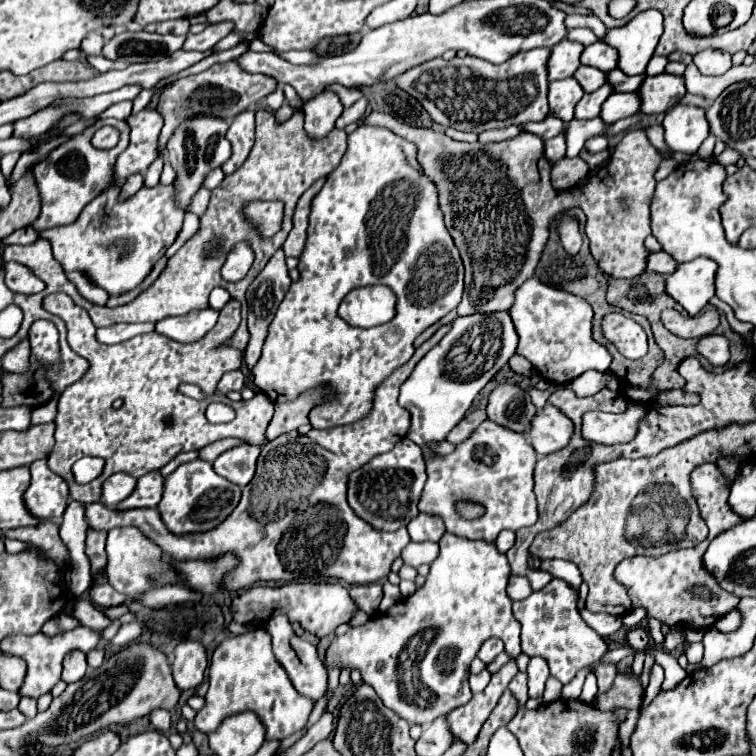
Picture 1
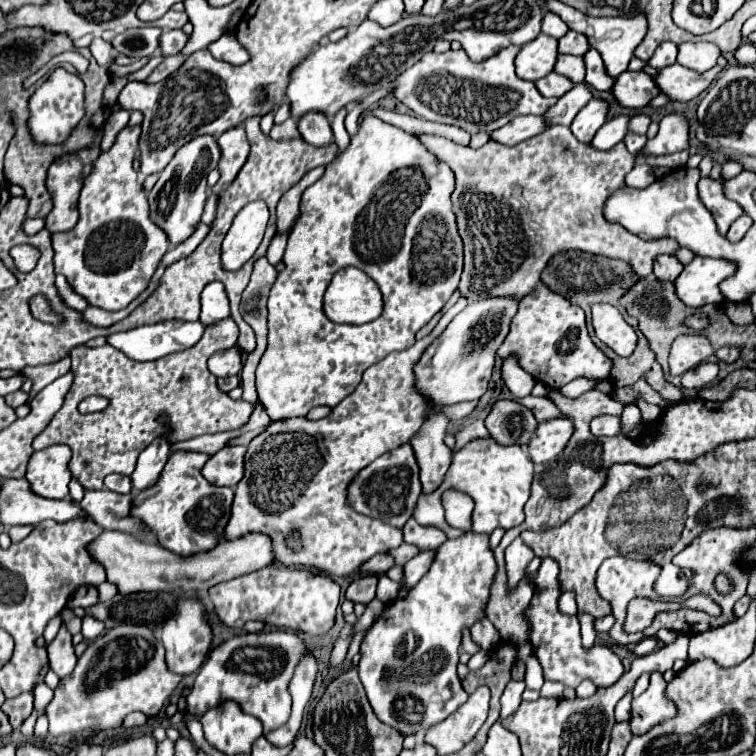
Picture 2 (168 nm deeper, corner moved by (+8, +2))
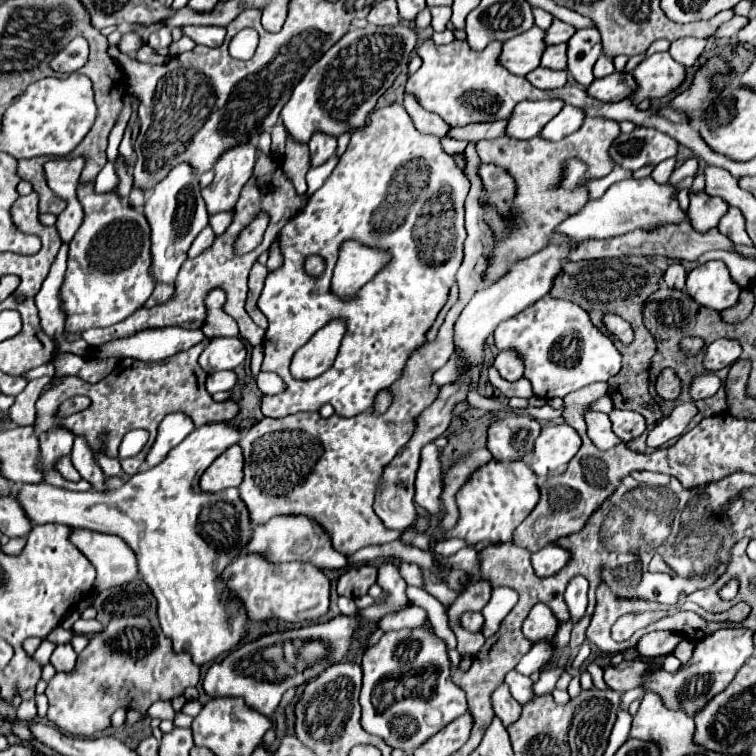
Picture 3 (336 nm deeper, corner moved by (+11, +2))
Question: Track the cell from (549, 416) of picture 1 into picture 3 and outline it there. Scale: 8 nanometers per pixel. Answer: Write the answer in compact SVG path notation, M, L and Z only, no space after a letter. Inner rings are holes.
M568 424L546 426L546 428L542 428L542 432L536 440L534 452L528 454L528 458L524 458L524 462L540 478L546 478L546 476L554 474L560 466L566 466L576 456L580 446L582 446L582 440L572 426L568 426Z

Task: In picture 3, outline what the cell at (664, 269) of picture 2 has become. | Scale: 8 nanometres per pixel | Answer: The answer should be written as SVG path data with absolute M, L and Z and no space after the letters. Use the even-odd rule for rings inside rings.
M674 264L674 266L668 266L666 274L664 274L664 280L670 288L676 288L676 290L684 290L686 286L686 272L680 264Z

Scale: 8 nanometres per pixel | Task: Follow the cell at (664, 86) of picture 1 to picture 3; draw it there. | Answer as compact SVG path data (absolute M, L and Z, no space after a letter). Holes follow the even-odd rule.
M614 72L606 78L600 78L600 80L594 80L586 94L596 98L596 100L602 100L602 102L620 102L624 98L628 98L628 94L634 90L634 78L632 74L624 74L624 72Z

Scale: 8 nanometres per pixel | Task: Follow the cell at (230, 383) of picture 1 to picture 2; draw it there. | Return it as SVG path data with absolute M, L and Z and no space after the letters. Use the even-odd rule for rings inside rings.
M231 348L231 350L223 350L223 352L213 354L209 358L209 370L217 378L237 376L241 372L241 352L237 348Z

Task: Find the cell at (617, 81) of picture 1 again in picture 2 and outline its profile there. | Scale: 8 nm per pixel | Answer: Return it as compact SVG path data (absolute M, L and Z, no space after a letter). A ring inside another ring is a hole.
M591 48L591 50L583 56L583 60L585 60L585 66L587 66L585 82L587 82L589 86L593 86L595 90L599 90L599 92L611 92L611 88L613 88L613 84L615 84L615 78L611 78L611 76L607 74L599 52Z

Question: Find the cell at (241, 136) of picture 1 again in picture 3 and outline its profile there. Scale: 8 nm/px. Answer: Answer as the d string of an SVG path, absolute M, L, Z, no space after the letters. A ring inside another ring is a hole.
M254 144L236 146L236 150L228 150L228 154L224 154L224 158L220 158L220 162L216 162L212 184L206 186L206 188L202 188L202 198L206 202L206 208L208 208L210 216L218 214L218 212L230 212L230 210L234 210L244 184L254 174L254 164L256 164L256 146Z

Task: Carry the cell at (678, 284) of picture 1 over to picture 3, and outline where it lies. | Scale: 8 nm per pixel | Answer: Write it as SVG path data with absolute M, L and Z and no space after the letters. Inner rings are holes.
M710 260L688 274L686 290L696 298L696 302L714 310L724 310L736 304L742 288L732 282L724 262Z

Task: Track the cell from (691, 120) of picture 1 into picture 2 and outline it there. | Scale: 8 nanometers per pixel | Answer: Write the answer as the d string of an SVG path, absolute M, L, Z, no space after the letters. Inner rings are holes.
M667 114L661 118L657 136L647 140L645 152L659 156L679 150L689 150L689 120L683 114Z

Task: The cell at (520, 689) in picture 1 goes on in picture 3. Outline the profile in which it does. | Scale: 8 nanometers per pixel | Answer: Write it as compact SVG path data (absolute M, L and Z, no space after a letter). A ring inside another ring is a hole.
M502 684L500 688L494 690L492 708L494 708L494 714L502 720L504 726L514 724L522 714L522 706L512 698L512 694L508 690L508 684Z

